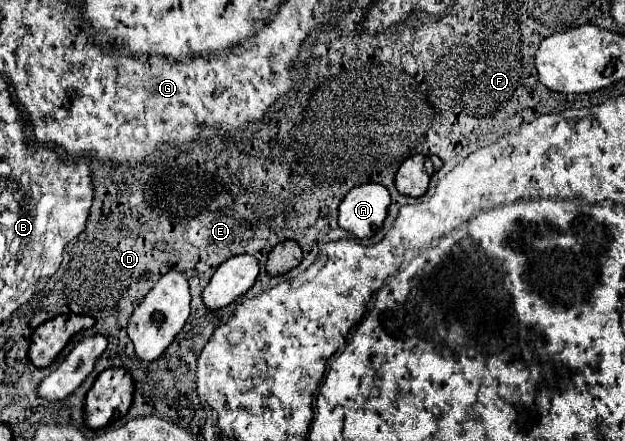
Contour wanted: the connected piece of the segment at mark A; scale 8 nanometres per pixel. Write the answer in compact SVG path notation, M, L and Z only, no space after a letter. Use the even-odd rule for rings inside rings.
M359 185L339 205L339 227L359 239L371 237L383 225L389 203L389 191L383 185Z

